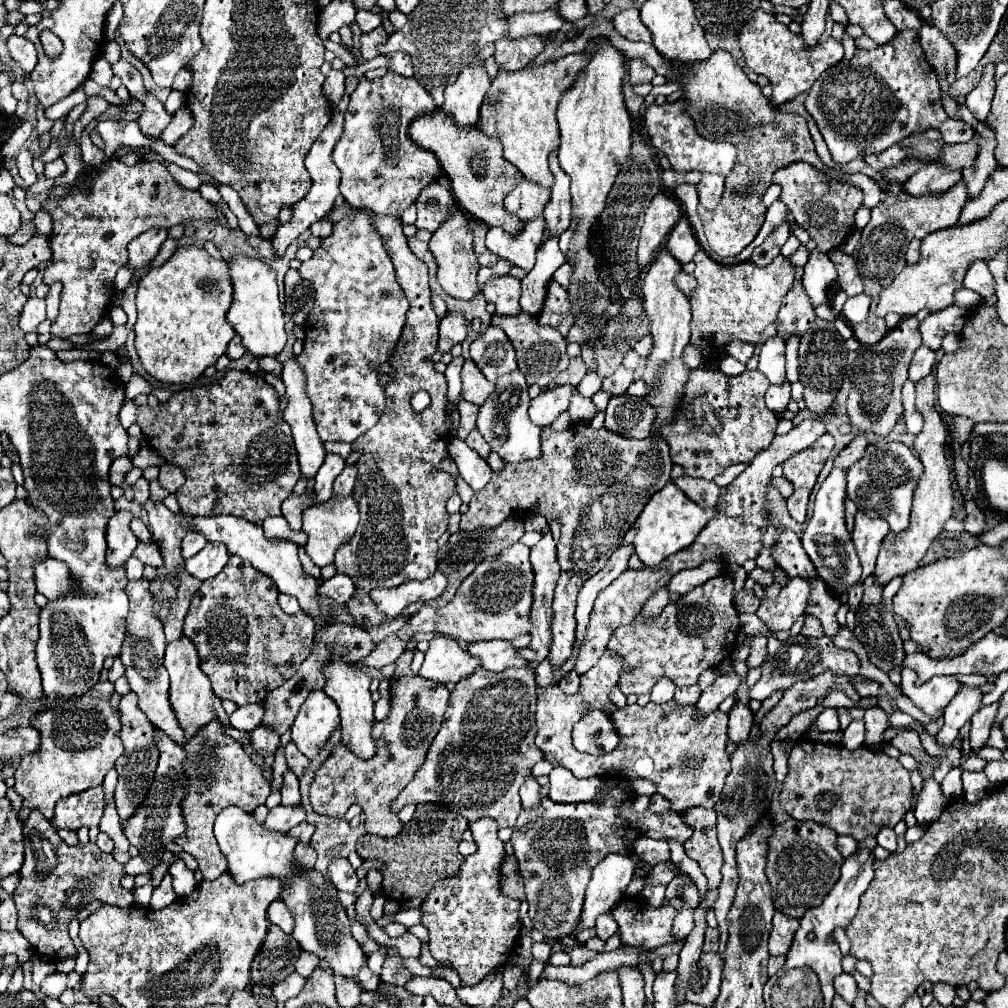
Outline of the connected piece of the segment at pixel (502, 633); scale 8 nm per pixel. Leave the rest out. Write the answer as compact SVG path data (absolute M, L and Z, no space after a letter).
M516 543L504 553L496 557L488 557L476 565L476 569L462 581L456 597L444 609L432 609L424 605L416 615L408 619L408 623L394 635L376 643L372 653L356 663L356 667L384 667L394 663L406 649L408 641L416 633L442 633L460 641L490 641L490 639L516 639L520 635L532 633L532 623L528 611L532 609L532 565L530 565L530 549L522 543Z

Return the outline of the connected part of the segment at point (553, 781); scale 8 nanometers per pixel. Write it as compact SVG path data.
M554 767L550 771L550 795L548 799L558 803L580 803L580 801L594 801L596 787L600 787L600 777L578 779L572 771L564 767Z

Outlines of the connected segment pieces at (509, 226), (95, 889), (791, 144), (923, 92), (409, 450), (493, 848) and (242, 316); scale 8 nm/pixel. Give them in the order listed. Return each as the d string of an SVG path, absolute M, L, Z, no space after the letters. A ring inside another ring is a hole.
M442 111L416 119L410 125L410 137L414 143L432 151L438 157L442 169L446 171L452 183L452 193L460 209L468 211L470 217L484 221L488 227L498 225L510 235L520 235L522 221L516 215L506 213L504 197L520 183L522 173L510 161L502 157L500 141L484 135L478 127L468 129L468 131L460 129Z
M32 811L24 821L26 855L14 903L18 909L18 931L30 941L38 955L60 960L76 957L76 947L68 935L70 915L76 915L90 901L130 907L134 903L134 893L120 887L120 879L126 873L110 853L100 851L96 843L70 847L58 837L54 843L54 835L58 835L58 831L42 813Z
M714 51L710 59L696 65L674 65L676 69L688 69L692 75L678 79L684 87L684 101L688 113L696 123L696 129L706 139L730 141L738 149L738 161L732 173L726 177L726 189L716 211L706 211L698 205L698 215L704 225L706 239L720 257L734 257L758 235L766 207L762 205L762 195L772 185L772 175L776 169L788 167L796 161L806 161L816 169L828 171L834 177L846 177L846 171L826 167L814 151L814 141L808 133L806 119L792 113L782 113L768 105L768 99L760 93L760 87L748 79L748 75L738 67L726 51Z
M902 31L872 51L856 49L852 61L834 65L812 85L804 105L818 123L836 163L880 153L920 129L938 129L948 145L974 137L972 125L950 119L942 109L940 83L920 49L918 31Z
M368 209L372 217L372 225L376 231L382 235L384 249L388 251L394 269L396 269L396 279L410 303L408 309L408 319L402 331L402 337L396 345L396 351L392 353L390 361L390 377L392 381L386 385L386 409L380 417L380 421L364 433L360 439L356 439L354 451L364 451L360 461L356 463L358 467L358 479L354 487L356 501L360 505L360 525L356 535L338 549L334 565L338 567L338 573L348 575L358 589L364 589L366 593L376 589L376 587L398 587L404 581L424 581L432 577L436 571L436 551L438 551L438 539L446 531L448 525L448 511L446 511L446 501L456 493L456 483L452 475L448 473L430 473L448 453L448 443L452 439L450 429L446 425L446 377L436 373L432 367L432 355L436 353L436 343L438 343L438 317L432 309L430 301L430 287L428 287L428 267L408 249L406 235L402 233L402 221L396 217L380 217L374 215ZM416 391L428 391L432 397L432 403L424 411L414 411L410 405L410 399Z
M480 817L470 825L478 851L466 857L456 877L438 881L428 899L422 903L422 925L430 931L430 953L436 961L456 967L462 985L478 985L490 971L500 967L500 959L512 953L518 935L520 919L516 899L500 893L500 863L504 843L498 839L498 825L490 817Z
M236 253L230 261L230 279L234 285L232 305L226 313L228 323L242 337L242 345L256 357L276 357L286 345L284 331L284 313L280 309L278 287L276 287L276 271L260 259L252 259L248 255Z

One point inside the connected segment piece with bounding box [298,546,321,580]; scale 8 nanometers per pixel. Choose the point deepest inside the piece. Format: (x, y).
(308, 565)

